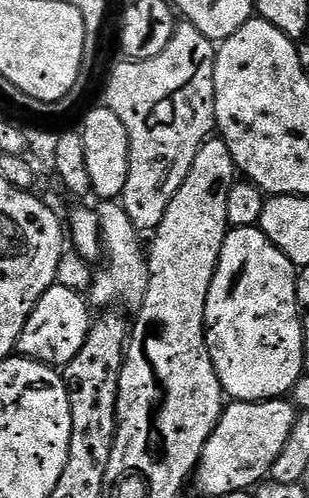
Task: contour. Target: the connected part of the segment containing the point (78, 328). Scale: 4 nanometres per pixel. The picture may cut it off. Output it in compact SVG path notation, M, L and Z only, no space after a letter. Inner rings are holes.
M56 282L42 295L28 322L24 322L17 351L30 360L38 360L59 370L65 369L66 364L72 362L72 358L76 358L76 354L80 354L80 350L86 345L92 323L90 311L91 305L79 289Z

